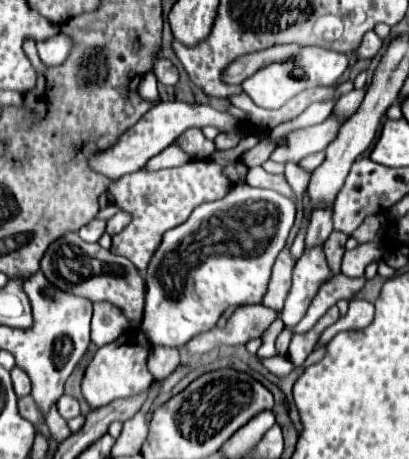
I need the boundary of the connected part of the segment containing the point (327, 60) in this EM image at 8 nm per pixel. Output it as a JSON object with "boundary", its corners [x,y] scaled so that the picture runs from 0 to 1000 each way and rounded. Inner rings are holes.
{"boundary":[[[751,98],[751,102],[736,102],[702,133],[682,133],[682,137],[663,137],[653,146],[638,146],[623,163],[599,172],[599,181],[589,181],[589,190],[599,185],[599,203],[633,233],[682,237],[702,216],[711,216],[716,207],[726,207],[746,194],[785,190],[785,185],[819,185],[829,176],[829,168],[839,163],[839,155],[848,150],[848,142],[853,142],[848,120],[824,115],[824,111],[804,111],[790,102],[770,102],[770,98]]]}

